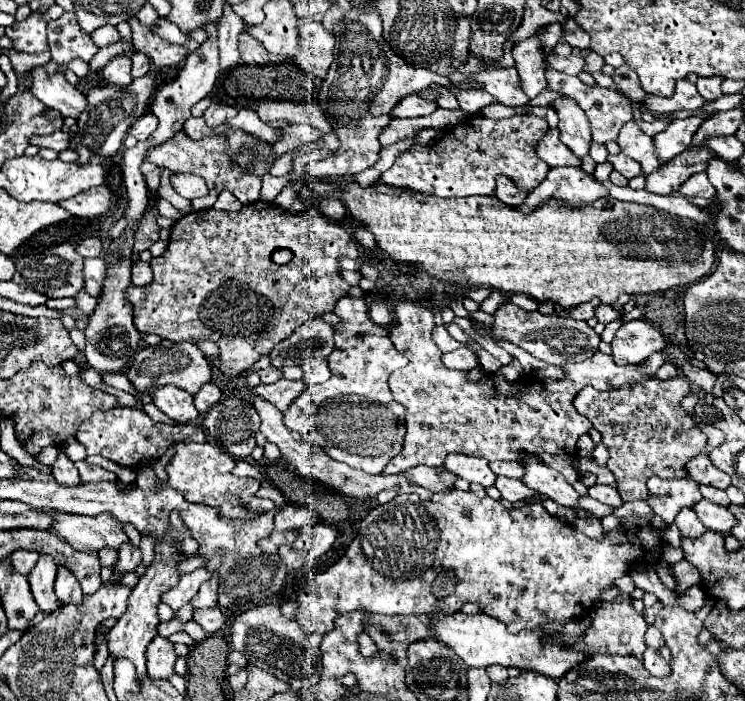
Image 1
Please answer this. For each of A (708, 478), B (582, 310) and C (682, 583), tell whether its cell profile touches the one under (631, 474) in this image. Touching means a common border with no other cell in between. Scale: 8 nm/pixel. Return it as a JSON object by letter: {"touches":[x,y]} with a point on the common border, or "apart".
{"A":{"touches":[689,461]},"B":"apart","C":"apart"}

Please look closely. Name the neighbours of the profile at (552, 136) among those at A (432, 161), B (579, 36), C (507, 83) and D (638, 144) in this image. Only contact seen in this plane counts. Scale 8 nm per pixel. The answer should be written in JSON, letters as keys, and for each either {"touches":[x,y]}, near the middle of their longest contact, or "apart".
{"A":{"touches":[536,150]},"B":"apart","C":"apart","D":"apart"}

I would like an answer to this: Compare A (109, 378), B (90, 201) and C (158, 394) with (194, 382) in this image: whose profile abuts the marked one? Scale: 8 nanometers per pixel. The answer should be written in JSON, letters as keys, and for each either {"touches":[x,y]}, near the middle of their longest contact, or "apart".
{"A":{"touches":[130,382]},"B":"apart","C":{"touches":[172,384]}}

